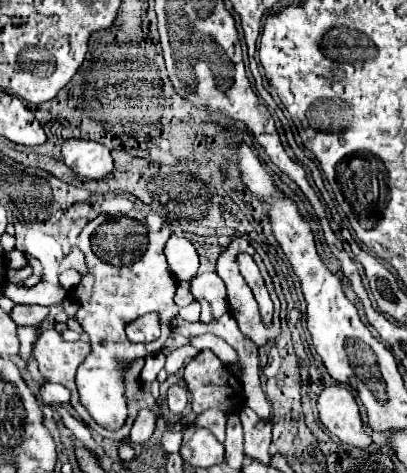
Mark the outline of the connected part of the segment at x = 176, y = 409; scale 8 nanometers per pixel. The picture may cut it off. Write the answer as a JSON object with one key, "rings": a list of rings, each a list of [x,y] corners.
{"rings":[[[170,385],[166,397],[168,397],[168,409],[170,409],[170,413],[172,415],[182,415],[184,409],[186,409],[186,405],[188,405],[188,393],[186,393],[186,389],[182,389],[180,385]]]}

